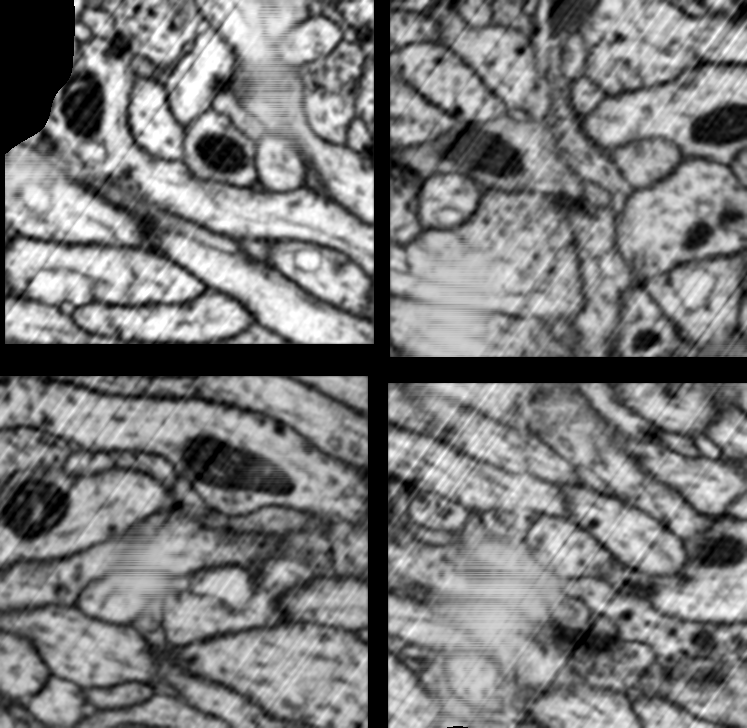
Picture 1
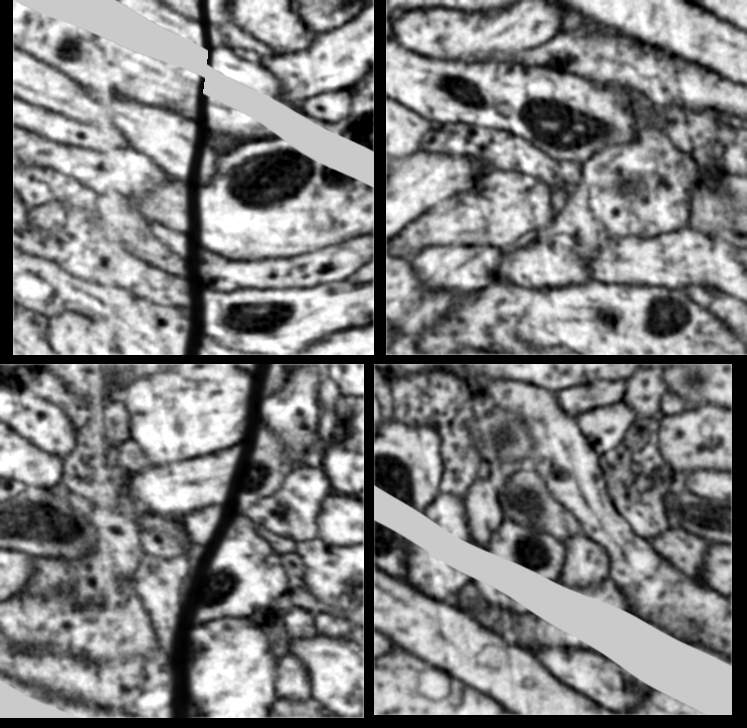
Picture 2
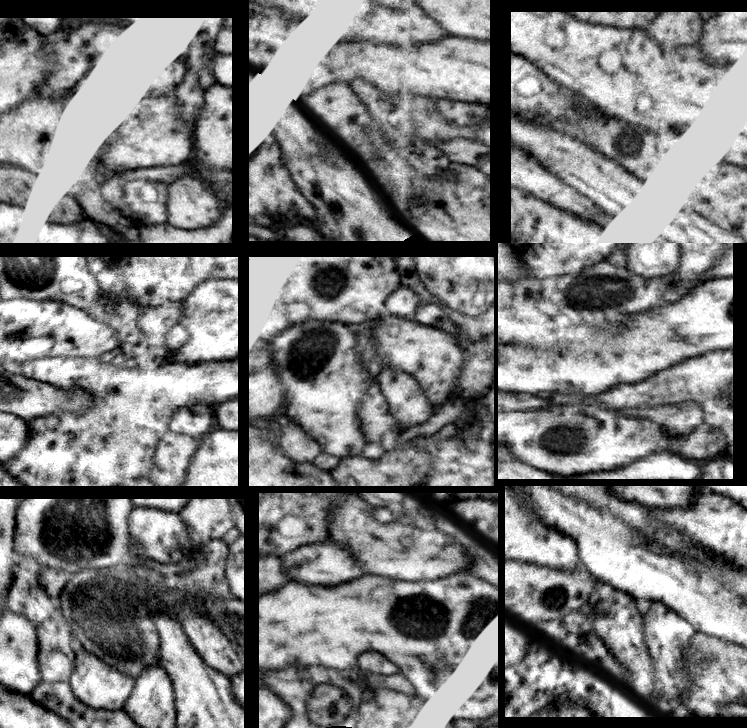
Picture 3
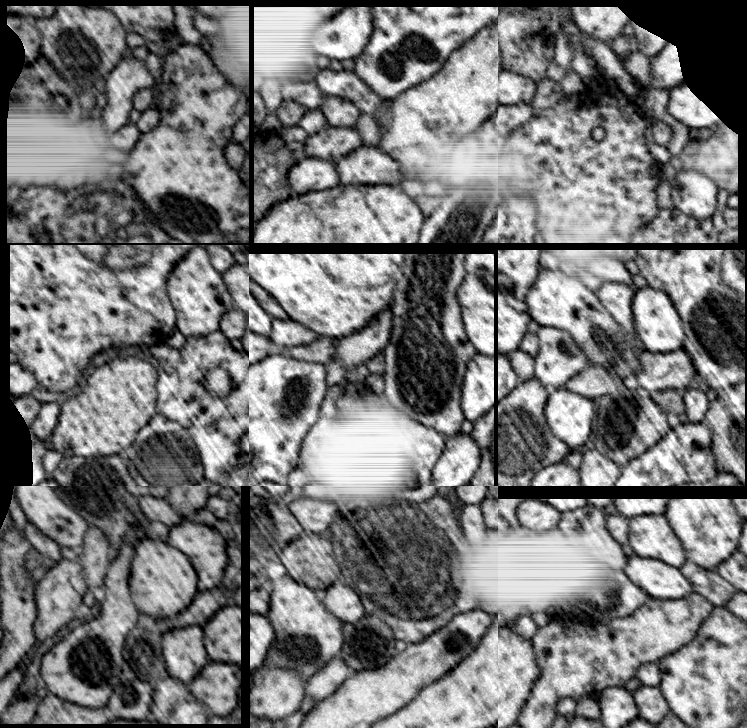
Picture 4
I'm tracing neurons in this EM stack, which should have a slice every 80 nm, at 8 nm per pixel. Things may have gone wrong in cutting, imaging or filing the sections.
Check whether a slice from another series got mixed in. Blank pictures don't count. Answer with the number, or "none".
4

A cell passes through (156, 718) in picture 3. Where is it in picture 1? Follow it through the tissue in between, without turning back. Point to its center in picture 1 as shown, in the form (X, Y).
(280, 169)

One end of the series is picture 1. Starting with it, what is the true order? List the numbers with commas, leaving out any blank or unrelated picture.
1, 2, 3

